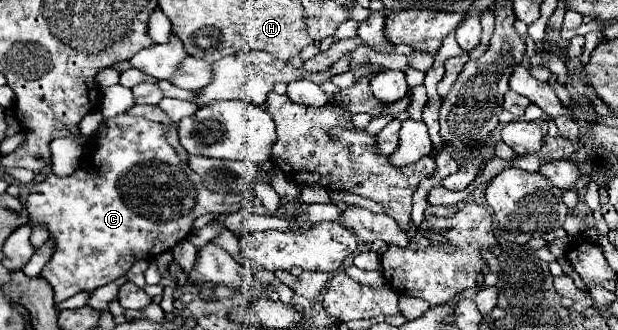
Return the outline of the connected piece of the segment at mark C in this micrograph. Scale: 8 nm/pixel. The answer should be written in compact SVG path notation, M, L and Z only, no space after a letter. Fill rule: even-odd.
M118 114L100 124L94 146L82 164L70 176L56 176L50 172L40 184L34 184L28 196L28 224L46 226L54 240L54 252L40 276L52 286L54 300L64 302L80 290L96 290L116 278L124 276L136 262L150 260L168 248L176 246L192 232L196 218L204 214L228 214L242 208L244 196L240 194L216 194L204 186L200 176L178 158L174 148L166 140L162 124L132 116Z

